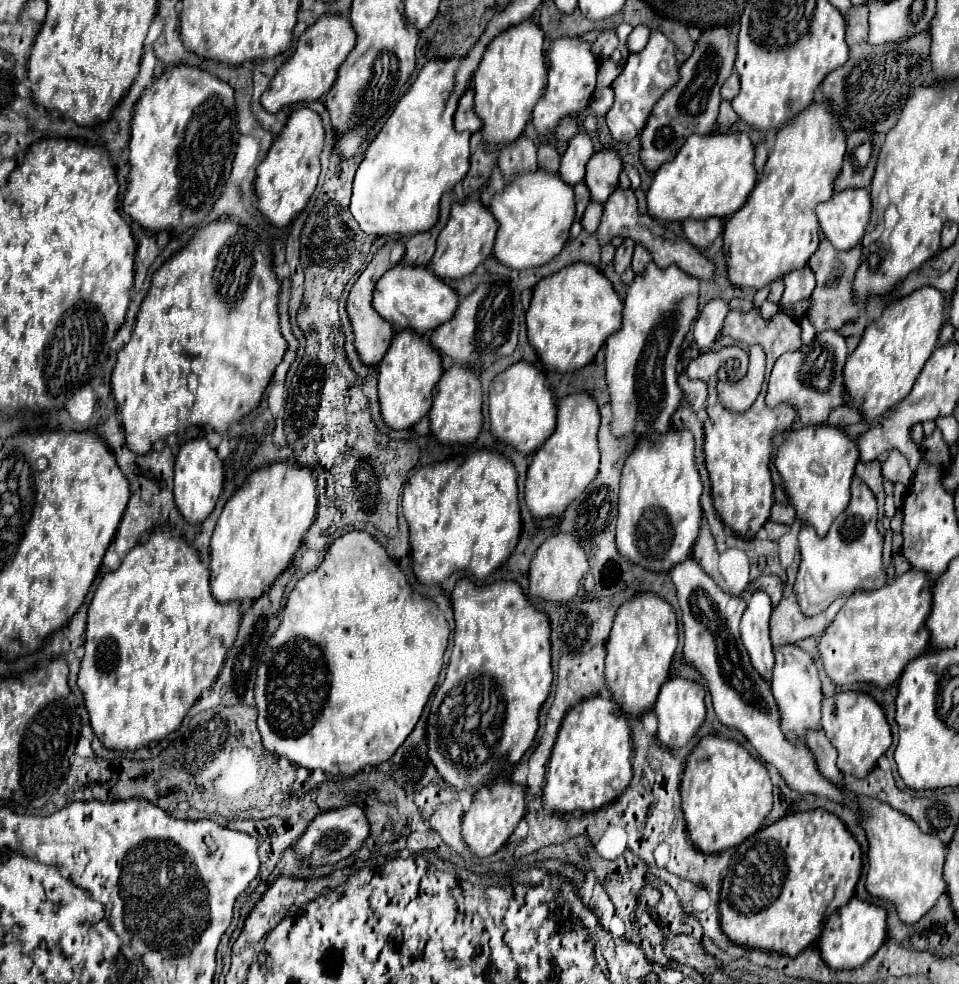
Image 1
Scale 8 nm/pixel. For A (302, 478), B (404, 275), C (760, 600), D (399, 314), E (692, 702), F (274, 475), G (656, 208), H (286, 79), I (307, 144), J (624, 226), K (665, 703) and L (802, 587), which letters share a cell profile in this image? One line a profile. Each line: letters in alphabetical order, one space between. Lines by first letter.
A F
B D
C
E K
G
H
I
J
L

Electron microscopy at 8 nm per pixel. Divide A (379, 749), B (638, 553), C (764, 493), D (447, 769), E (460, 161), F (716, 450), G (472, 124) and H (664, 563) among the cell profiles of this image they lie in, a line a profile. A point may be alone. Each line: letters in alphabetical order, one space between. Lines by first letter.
A
B H
C F
D
E
G

